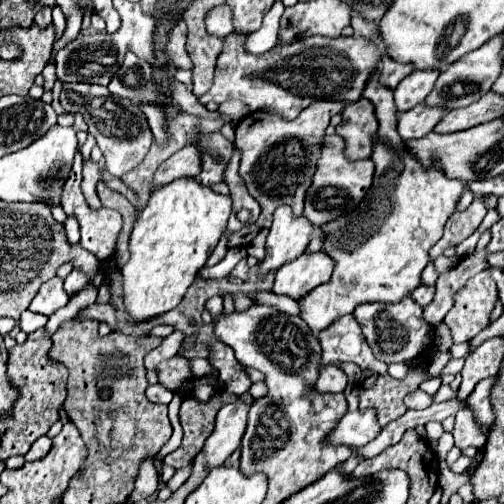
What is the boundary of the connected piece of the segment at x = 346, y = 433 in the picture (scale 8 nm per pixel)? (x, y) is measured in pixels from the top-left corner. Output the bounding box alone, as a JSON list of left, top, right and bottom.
[328,409,382,449]

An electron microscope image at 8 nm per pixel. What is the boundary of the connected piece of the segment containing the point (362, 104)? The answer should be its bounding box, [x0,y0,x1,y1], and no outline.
[335,99,378,159]

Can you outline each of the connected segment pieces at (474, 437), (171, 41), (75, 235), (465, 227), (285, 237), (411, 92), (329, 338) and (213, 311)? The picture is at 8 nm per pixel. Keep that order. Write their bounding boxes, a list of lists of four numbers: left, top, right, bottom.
[[454,409,486,449],[166,19,193,69],[64,215,80,244],[432,195,496,259],[258,207,314,275],[394,71,440,113],[318,313,388,375],[204,295,224,319]]

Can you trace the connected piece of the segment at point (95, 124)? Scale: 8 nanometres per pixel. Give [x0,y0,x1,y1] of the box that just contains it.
[60,83,154,177]

